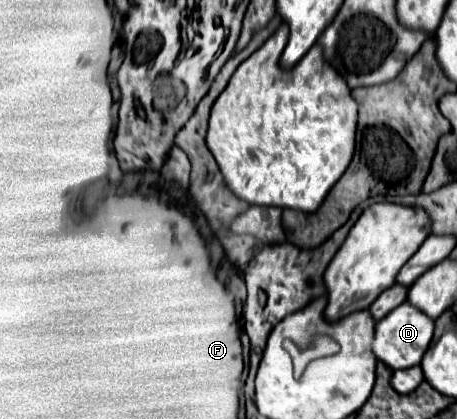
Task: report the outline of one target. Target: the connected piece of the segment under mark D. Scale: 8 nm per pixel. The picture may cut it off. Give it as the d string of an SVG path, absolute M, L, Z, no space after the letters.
M403 302L399 308L395 308L395 312L391 312L391 316L379 320L375 328L373 352L391 370L405 370L421 362L431 338L433 338L433 320L427 314L419 312L419 308L415 308L413 304Z

